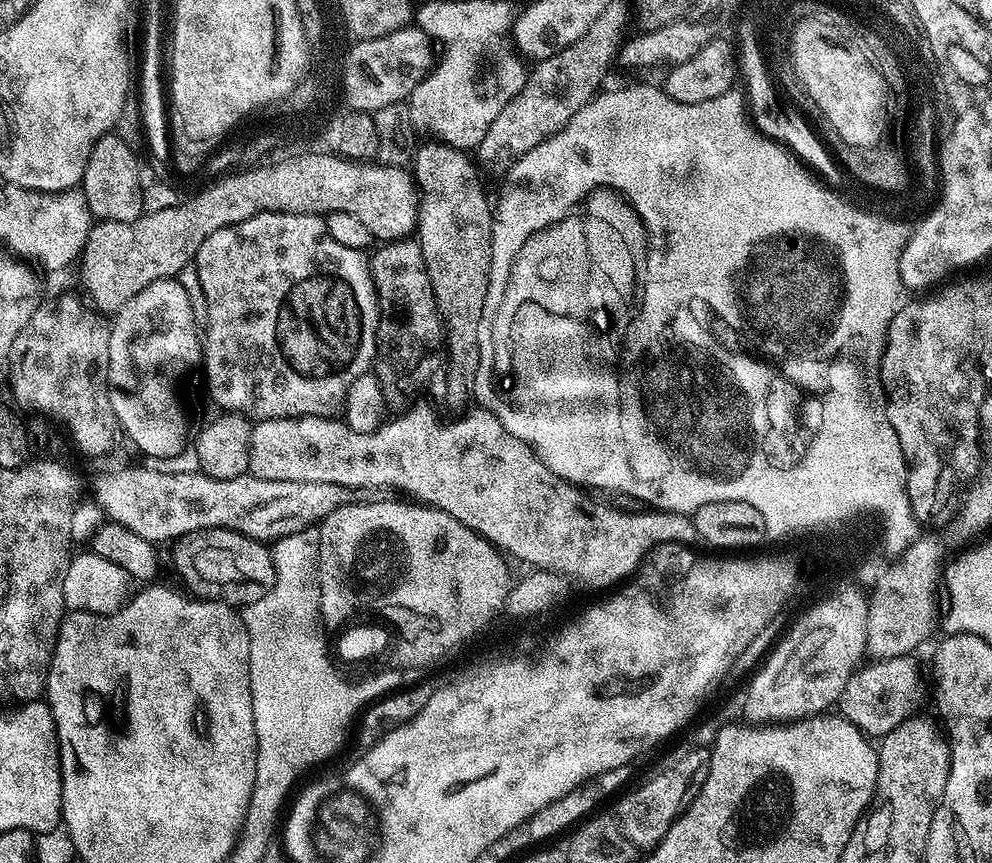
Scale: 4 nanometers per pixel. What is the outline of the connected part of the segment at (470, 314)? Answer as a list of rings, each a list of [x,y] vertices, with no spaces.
[[[435,138],[429,141],[417,147],[414,157],[414,179],[420,193],[418,239],[448,344],[444,404],[463,409],[469,403],[480,365],[478,330],[484,320],[486,290],[490,286],[494,208],[484,197],[473,157]]]

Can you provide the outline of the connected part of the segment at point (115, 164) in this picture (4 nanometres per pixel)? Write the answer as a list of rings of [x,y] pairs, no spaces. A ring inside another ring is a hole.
[[[117,134],[101,138],[90,150],[86,170],[82,181],[82,191],[88,209],[97,221],[130,222],[145,215],[143,208],[143,190],[140,182],[140,160],[136,152]]]

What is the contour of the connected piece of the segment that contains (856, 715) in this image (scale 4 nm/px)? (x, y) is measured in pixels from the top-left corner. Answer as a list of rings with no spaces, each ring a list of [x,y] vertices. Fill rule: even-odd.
[[[911,655],[895,656],[889,660],[872,660],[857,668],[840,695],[839,715],[869,738],[882,738],[909,719],[920,696],[920,668],[912,659]]]

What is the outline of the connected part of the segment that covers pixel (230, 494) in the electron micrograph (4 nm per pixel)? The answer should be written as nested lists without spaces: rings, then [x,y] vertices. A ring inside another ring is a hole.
[[[159,467],[156,468],[120,468],[117,472],[104,472],[92,484],[91,495],[94,497],[100,509],[104,512],[105,517],[111,523],[126,526],[126,530],[134,530],[134,534],[138,534],[138,538],[146,538],[152,545],[162,546],[162,544],[175,542],[182,536],[187,536],[189,532],[204,532],[207,528],[225,528],[231,532],[250,538],[251,540],[259,540],[261,542],[275,542],[281,540],[283,536],[289,536],[295,532],[301,532],[303,528],[311,528],[317,522],[324,520],[331,512],[338,510],[338,506],[353,503],[354,496],[351,491],[337,484],[326,484],[320,482],[274,482],[266,478],[258,478],[251,474],[245,474],[238,478],[226,478],[219,480],[218,478],[210,478],[205,476],[203,472],[197,470],[194,472],[166,472]]]

